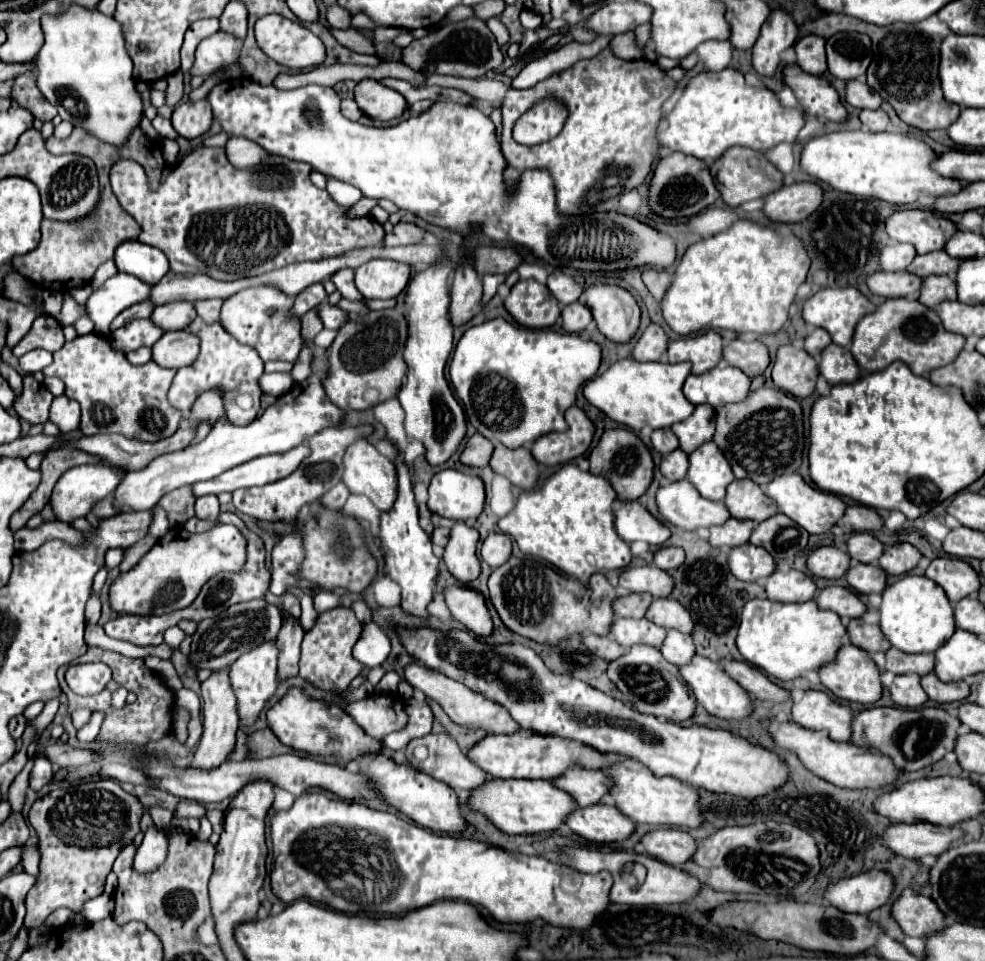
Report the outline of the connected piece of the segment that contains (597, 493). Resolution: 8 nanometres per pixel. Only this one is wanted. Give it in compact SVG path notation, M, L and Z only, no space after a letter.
M564 464L540 490L522 492L516 508L500 518L498 526L516 540L524 554L540 556L586 584L594 572L622 570L632 562L630 546L618 536L614 526L614 498L616 492L604 478L582 472L576 464Z

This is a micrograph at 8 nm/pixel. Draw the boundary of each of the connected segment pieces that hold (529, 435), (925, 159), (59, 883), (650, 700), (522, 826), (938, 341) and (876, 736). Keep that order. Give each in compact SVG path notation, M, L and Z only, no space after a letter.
M504 318L486 320L484 324L472 326L464 332L456 344L450 362L450 382L456 396L462 400L464 412L470 424L484 438L500 442L508 448L530 446L536 438L548 432L566 432L568 424L564 412L576 402L576 394L582 384L586 384L600 366L602 348L578 334L558 334L552 330L530 330L518 324L510 324Z
M832 132L812 138L804 150L800 166L814 178L830 184L836 190L844 190L854 196L880 198L890 204L914 204L920 196L946 196L964 190L966 182L940 176L932 170L932 162L940 154L934 152L920 138L888 132Z
M112 780L56 788L38 798L30 808L28 820L38 832L42 860L36 884L26 896L24 926L42 926L58 908L80 912L84 902L100 896L116 856L138 834L144 810L136 796L126 794L120 784Z
M632 646L628 654L618 658L616 662L610 662L608 666L608 678L618 686L618 690L624 694L624 698L638 706L636 710L640 714L650 714L660 720L672 720L672 722L686 722L696 712L696 698L690 692L688 684L680 676L678 668L664 660L660 650L652 646Z
M488 778L488 782L472 792L470 806L484 814L506 834L542 834L554 832L564 826L566 818L578 808L574 798L560 790L550 780L496 780Z
M892 298L878 306L874 314L868 314L858 322L850 350L860 368L866 372L884 370L892 362L900 360L908 364L914 374L928 376L932 370L952 364L962 352L964 342L964 336L944 330L938 314L920 304L918 300Z
M870 708L856 714L852 724L852 742L856 746L876 748L888 754L894 764L906 772L930 766L942 760L946 752L952 752L958 728L962 726L958 716L948 714L944 708Z

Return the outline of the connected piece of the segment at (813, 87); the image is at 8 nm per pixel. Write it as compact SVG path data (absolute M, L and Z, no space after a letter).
M790 64L782 68L782 82L794 92L806 114L824 116L832 122L842 122L846 118L846 108L842 106L836 88L822 76L806 74L800 66Z

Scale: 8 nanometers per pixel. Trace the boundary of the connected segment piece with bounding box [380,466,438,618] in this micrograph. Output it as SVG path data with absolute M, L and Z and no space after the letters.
M406 466L398 468L398 500L390 512L380 516L380 544L390 550L386 558L390 578L402 588L402 610L416 618L428 618L428 604L434 596L438 578L438 558L432 552L428 534L418 524L418 506L412 490L412 474Z

